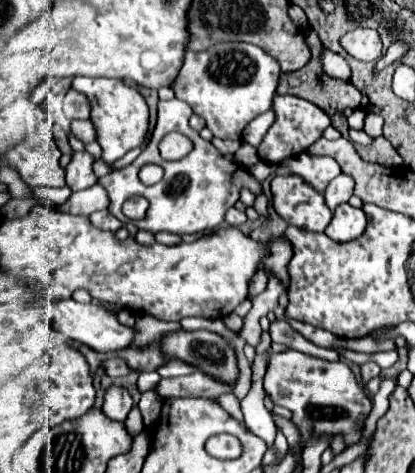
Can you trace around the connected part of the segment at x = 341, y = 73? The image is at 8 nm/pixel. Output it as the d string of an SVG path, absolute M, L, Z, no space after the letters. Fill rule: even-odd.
M322 50L320 62L322 62L324 74L328 74L330 78L350 80L350 66L348 66L348 62L340 54L336 54L332 50Z

